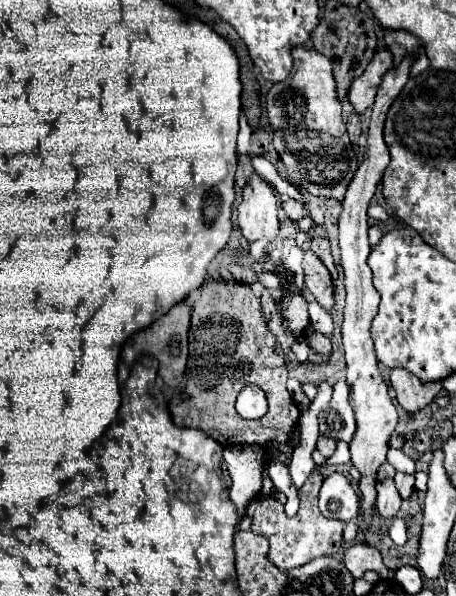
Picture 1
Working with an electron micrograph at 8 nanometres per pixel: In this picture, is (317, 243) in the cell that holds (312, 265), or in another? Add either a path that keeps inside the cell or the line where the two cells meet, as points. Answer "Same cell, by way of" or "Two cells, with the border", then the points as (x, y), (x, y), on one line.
Two cells, with the border (307, 248), (312, 250), (330, 271), (334, 286)

